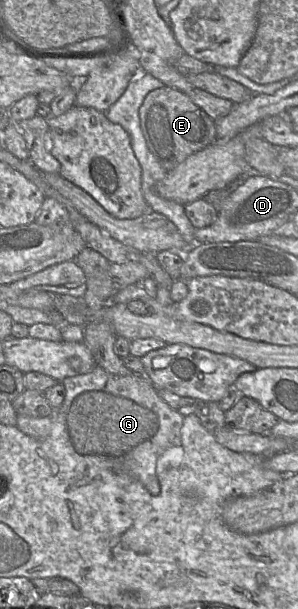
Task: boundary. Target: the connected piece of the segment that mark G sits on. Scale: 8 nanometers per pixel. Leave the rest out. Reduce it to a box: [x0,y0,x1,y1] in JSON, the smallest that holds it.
[67,390,159,457]

